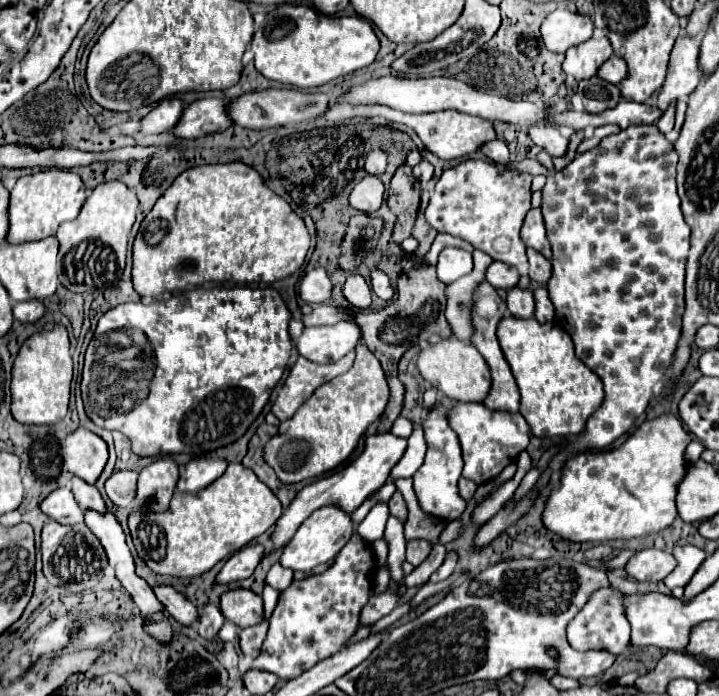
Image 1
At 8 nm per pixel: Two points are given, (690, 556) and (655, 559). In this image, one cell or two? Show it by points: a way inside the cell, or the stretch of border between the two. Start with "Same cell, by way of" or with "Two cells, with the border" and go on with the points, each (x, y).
Two cells, with the border (662, 581), (677, 566), (677, 560), (673, 557), (673, 554), (670, 552)

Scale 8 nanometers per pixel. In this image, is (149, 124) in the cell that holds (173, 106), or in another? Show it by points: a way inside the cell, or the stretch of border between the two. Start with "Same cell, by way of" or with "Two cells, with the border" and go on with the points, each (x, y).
Same cell, by way of (157, 122)

